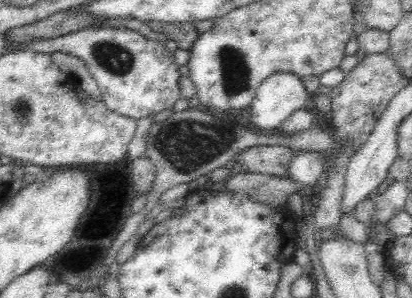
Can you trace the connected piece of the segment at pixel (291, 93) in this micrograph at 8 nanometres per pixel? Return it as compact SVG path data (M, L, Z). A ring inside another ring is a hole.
M293 73L271 75L256 90L249 121L259 133L277 131L291 116L311 107L309 93Z

